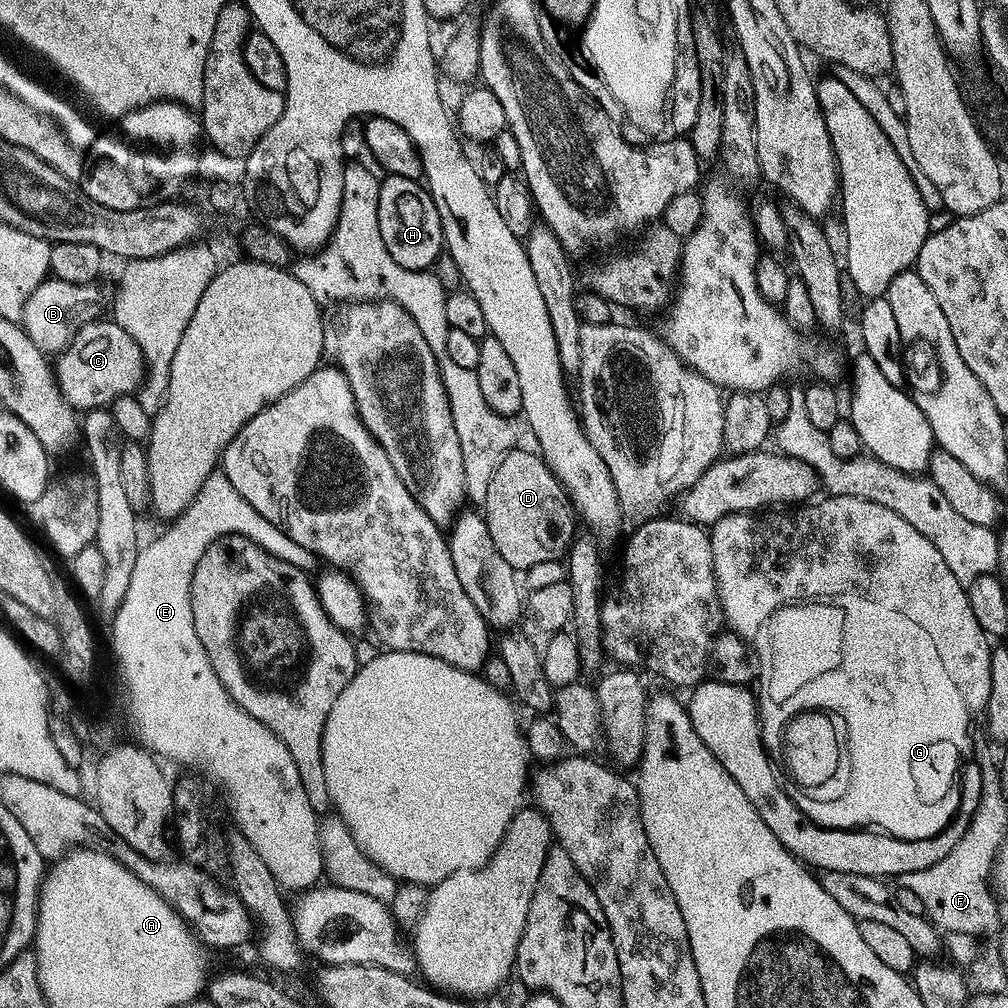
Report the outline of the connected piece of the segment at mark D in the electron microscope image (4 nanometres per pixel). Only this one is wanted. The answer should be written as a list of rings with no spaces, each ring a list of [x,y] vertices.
[[[520,446],[507,452],[495,468],[487,486],[482,515],[499,554],[518,572],[525,572],[539,562],[560,560],[568,552],[576,534],[574,512],[560,480],[537,451],[522,450]]]

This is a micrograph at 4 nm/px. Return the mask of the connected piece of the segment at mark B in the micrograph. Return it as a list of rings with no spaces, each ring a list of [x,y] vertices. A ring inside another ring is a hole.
[[[45,278],[32,292],[27,293],[24,304],[24,333],[46,354],[59,354],[72,341],[74,334],[92,320],[101,319],[100,307],[104,296],[96,284],[75,284],[55,278]]]

